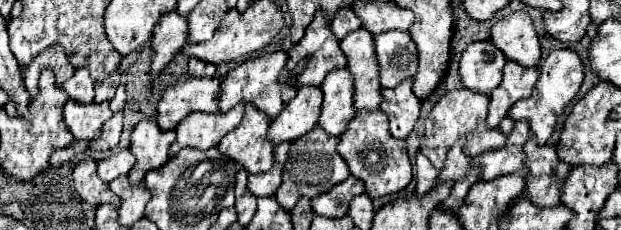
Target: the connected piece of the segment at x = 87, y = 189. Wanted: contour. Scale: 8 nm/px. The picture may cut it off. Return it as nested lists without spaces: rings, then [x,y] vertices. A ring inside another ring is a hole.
[[[91,159],[79,161],[77,167],[73,169],[73,181],[75,181],[75,191],[79,197],[89,203],[89,205],[115,205],[119,207],[119,197],[109,191],[109,185],[99,181],[97,177],[97,163]]]

